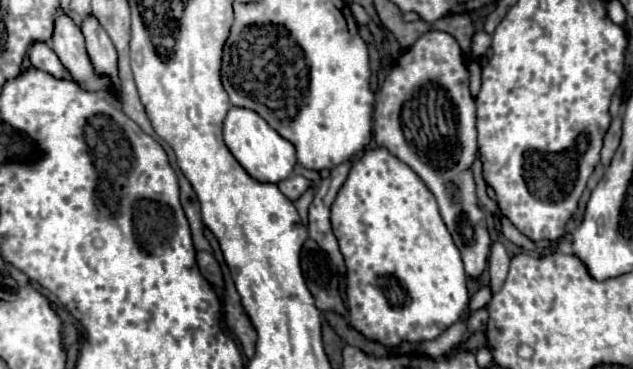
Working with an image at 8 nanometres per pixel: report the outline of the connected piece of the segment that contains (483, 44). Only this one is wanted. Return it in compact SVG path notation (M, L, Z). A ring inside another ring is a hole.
M485 31L475 33L475 37L473 37L473 41L471 41L471 49L473 49L473 55L475 55L477 61L485 55L485 51L487 51L489 47L491 47L491 35L485 33Z

